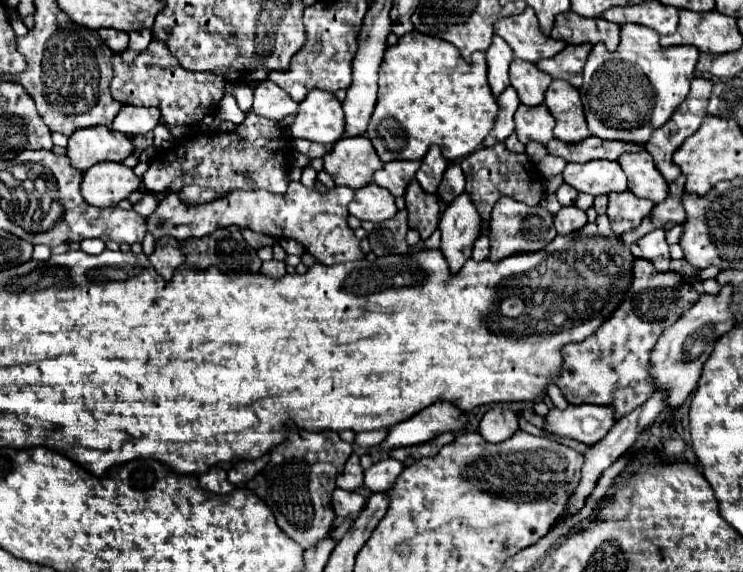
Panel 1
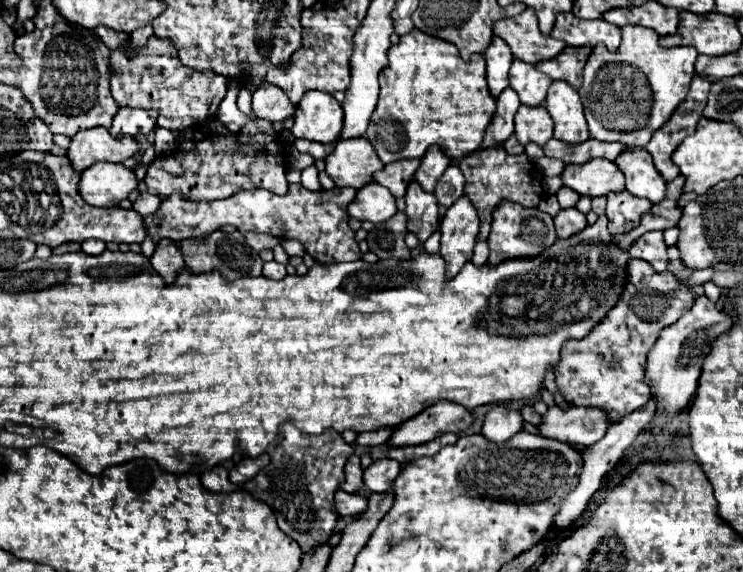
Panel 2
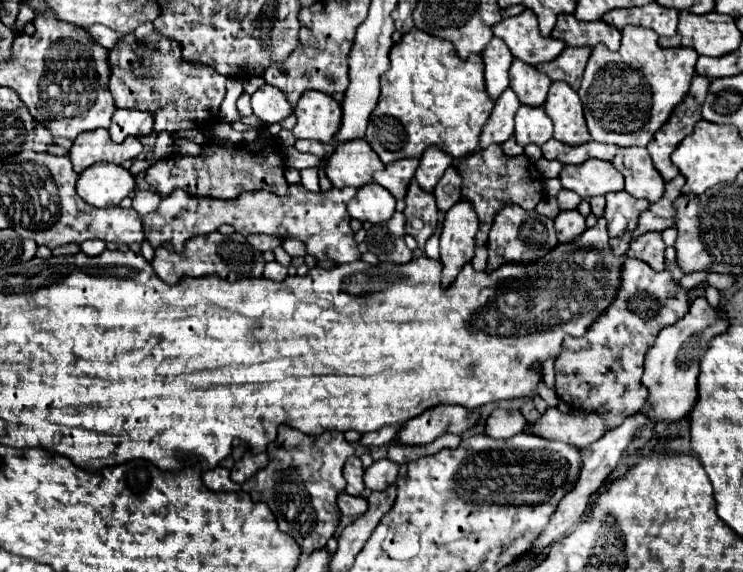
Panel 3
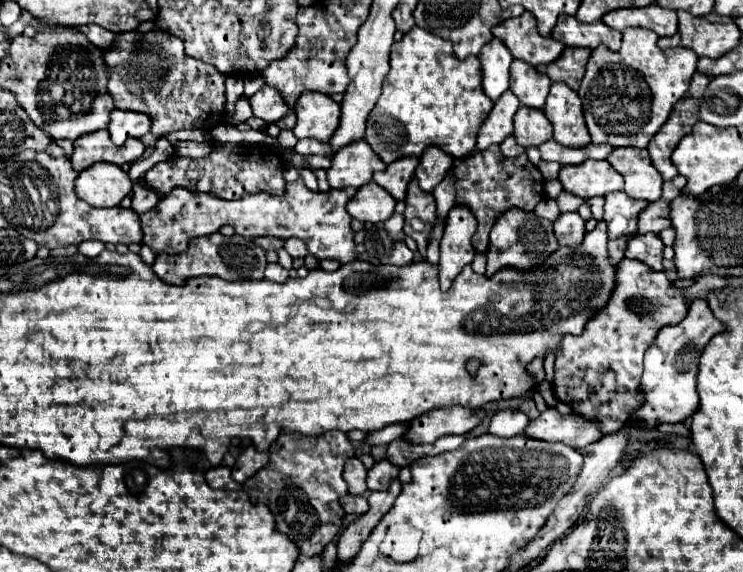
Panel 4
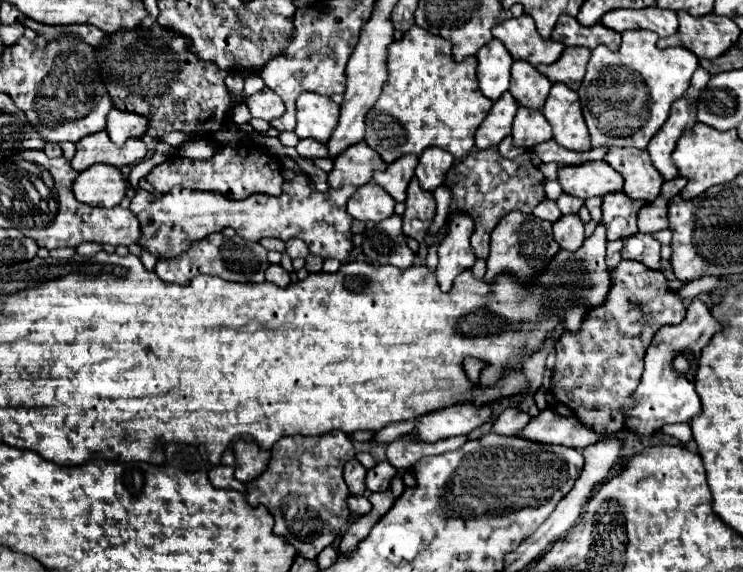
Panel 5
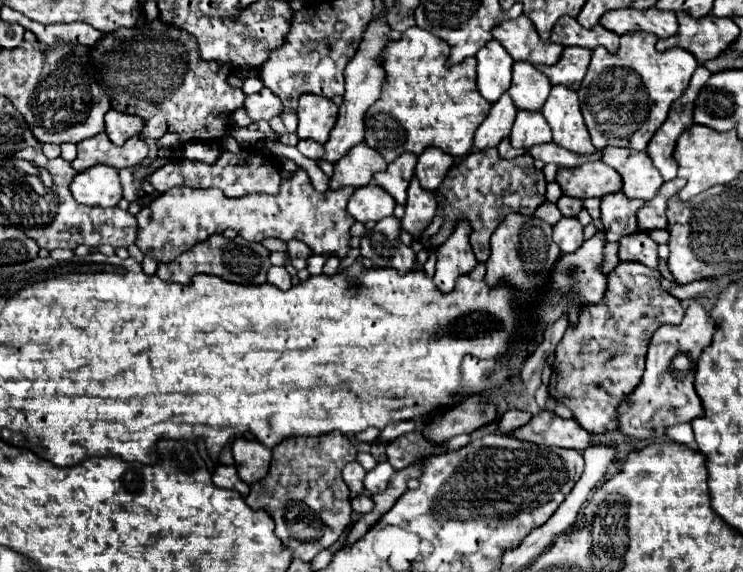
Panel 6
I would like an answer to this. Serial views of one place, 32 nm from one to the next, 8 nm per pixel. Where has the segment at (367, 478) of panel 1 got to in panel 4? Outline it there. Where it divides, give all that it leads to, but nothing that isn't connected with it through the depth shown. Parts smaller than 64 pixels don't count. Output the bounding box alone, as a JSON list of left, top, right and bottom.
[366,460,398,490]

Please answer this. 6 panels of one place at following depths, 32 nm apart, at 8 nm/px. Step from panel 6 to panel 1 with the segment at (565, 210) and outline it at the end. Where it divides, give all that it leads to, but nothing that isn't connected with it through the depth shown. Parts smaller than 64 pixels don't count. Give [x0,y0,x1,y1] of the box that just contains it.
[556,184,578,206]

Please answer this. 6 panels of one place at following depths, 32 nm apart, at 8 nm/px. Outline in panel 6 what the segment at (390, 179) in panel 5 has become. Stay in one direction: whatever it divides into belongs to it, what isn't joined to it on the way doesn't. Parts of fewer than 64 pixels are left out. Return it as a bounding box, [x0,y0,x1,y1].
[374,152,416,206]

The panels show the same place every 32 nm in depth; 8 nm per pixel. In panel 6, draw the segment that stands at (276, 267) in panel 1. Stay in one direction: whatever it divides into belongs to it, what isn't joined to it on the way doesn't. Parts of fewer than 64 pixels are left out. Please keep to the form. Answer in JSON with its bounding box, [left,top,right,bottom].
[268,266,292,290]

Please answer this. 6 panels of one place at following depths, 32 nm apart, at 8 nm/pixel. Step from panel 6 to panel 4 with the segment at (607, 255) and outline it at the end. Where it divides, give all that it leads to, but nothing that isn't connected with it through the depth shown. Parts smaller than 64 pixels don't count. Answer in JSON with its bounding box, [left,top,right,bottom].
[608,238,628,264]

